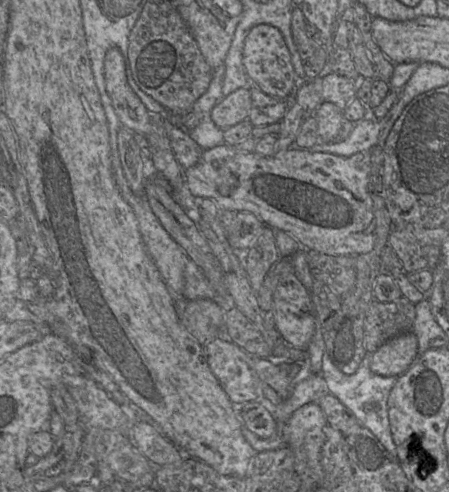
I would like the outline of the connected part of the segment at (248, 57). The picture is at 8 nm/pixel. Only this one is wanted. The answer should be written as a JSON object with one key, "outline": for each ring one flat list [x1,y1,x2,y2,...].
{"outline":[[269,24,254,26,243,48,243,65,249,80,265,94,277,99,291,99,297,87,291,55,281,32]]}

